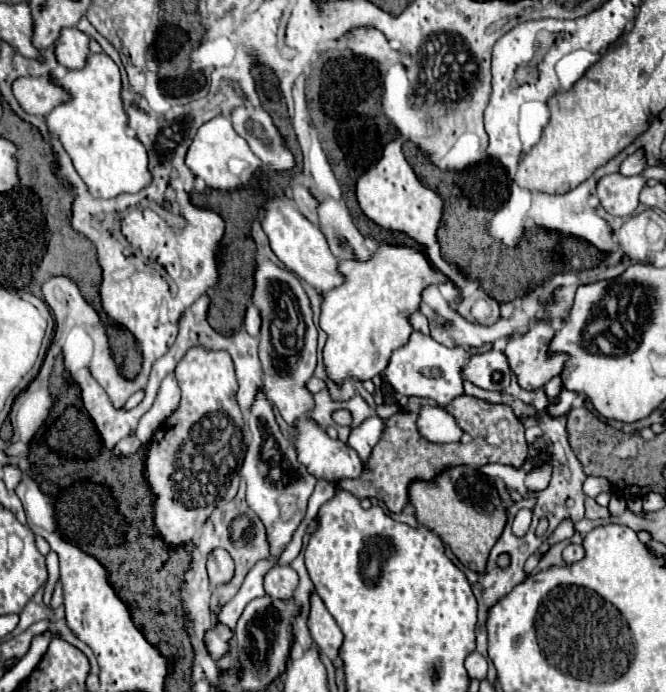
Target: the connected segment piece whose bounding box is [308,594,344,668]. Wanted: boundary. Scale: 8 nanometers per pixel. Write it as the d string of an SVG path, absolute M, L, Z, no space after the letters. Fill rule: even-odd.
M312 594L312 598L310 598L308 626L310 626L312 638L318 644L320 652L324 656L328 656L336 668L342 668L340 648L342 648L344 636L342 636L338 624L334 622L334 618L330 616L330 612L326 610L326 606L322 604L322 600L318 598L318 594Z

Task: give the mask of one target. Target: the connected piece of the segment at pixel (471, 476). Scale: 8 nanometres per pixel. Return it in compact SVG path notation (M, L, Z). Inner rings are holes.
M476 466L448 468L434 482L414 482L410 486L410 504L416 508L418 522L434 530L466 568L478 574L486 572L490 550L508 522L506 506L488 476Z

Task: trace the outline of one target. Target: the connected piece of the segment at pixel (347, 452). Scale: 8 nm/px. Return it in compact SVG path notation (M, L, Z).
M298 420L296 422L296 452L298 460L308 468L312 476L318 480L342 480L342 478L360 478L364 464L358 458L356 450L348 444L330 438L314 420Z

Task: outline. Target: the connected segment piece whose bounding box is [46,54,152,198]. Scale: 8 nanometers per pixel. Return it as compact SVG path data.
M92 54L82 70L68 70L64 78L54 78L54 80L72 94L72 100L54 108L48 114L46 122L50 132L68 150L74 162L74 168L86 182L90 194L94 194L96 198L114 198L118 194L134 194L146 188L152 182L152 174L148 168L148 152L146 152L146 146L136 136L126 134L128 114L122 102L122 78L116 62L106 54Z

